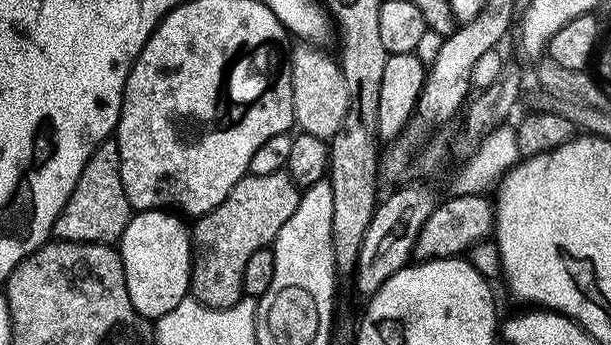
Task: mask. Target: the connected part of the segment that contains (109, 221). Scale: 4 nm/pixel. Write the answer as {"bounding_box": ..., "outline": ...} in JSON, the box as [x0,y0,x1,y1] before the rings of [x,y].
{"bounding_box":[52,138,133,245],"outline":[[[109,138],[96,147],[94,154],[90,154],[82,170],[82,178],[78,178],[78,186],[74,186],[74,194],[70,194],[62,214],[58,214],[54,222],[52,236],[66,242],[115,245],[133,214],[132,203],[126,198],[126,190],[122,186],[120,151],[115,139]]]}

